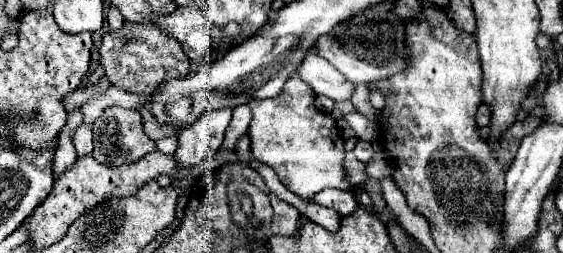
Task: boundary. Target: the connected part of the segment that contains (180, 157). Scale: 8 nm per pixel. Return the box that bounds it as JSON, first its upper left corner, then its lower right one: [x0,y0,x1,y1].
[174,108,230,168]

